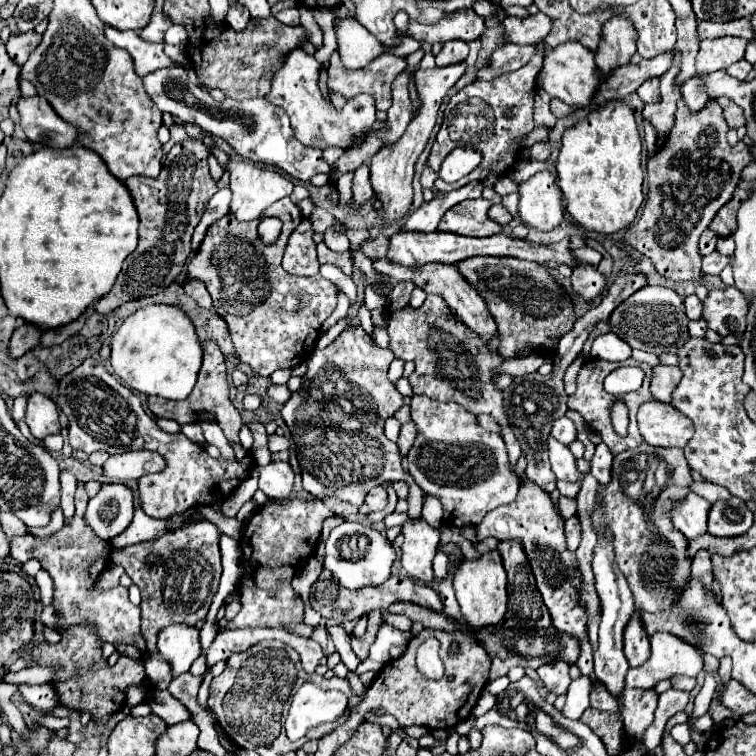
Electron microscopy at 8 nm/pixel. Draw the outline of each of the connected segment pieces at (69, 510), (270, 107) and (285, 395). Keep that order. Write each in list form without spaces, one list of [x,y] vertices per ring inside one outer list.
[[[67,472],[60,474],[60,506],[66,518],[74,514],[74,492],[76,492],[76,478]]]
[[[182,66],[162,68],[154,74],[144,76],[144,86],[162,112],[168,112],[182,122],[192,122],[210,136],[222,138],[242,158],[276,166],[300,182],[308,182],[318,172],[324,172],[324,174],[330,172],[330,166],[322,156],[322,150],[300,144],[292,134],[288,114],[284,114],[280,106],[264,98],[252,98],[252,100],[224,98],[222,102],[216,102],[206,90],[194,86],[188,80],[186,70]]]
[[[270,386],[270,388],[268,388],[268,396],[270,396],[272,400],[284,404],[284,402],[288,402],[288,398],[290,398],[292,394],[290,394],[288,386]]]

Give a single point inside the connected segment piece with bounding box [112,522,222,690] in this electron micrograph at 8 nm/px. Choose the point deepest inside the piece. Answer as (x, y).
(178, 573)

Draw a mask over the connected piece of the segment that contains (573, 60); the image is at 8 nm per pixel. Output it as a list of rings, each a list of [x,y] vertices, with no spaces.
[[[562,42],[546,52],[544,66],[538,78],[542,78],[540,84],[552,98],[560,98],[566,104],[588,106],[590,98],[594,96],[596,86],[600,84],[602,74],[594,62],[594,54],[588,48],[580,46],[580,42]]]

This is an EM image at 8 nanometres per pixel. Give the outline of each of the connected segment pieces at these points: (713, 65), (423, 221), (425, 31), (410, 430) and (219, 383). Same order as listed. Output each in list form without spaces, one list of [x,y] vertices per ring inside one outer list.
[[[724,36],[724,38],[706,38],[700,42],[700,52],[696,56],[696,72],[710,74],[716,70],[726,70],[732,62],[744,58],[746,50],[744,38]]]
[[[468,182],[468,186],[462,186],[458,190],[452,192],[438,192],[430,202],[424,202],[420,208],[416,208],[406,224],[400,230],[412,232],[412,230],[420,230],[420,232],[434,232],[440,218],[458,202],[468,200],[468,198],[480,198],[482,196],[482,182]]]
[[[458,10],[456,14],[448,14],[448,18],[442,18],[436,24],[418,24],[408,22],[408,34],[414,40],[424,40],[428,44],[434,42],[448,42],[448,40],[476,40],[480,38],[484,30],[482,16],[478,16],[474,10]]]
[[[408,422],[408,424],[404,424],[402,426],[402,430],[400,430],[400,438],[398,438],[398,448],[400,448],[400,454],[408,454],[408,450],[410,450],[410,446],[412,446],[412,442],[414,442],[414,436],[416,436],[416,428],[414,428],[414,424],[412,422]]]
[[[202,340],[202,368],[198,372],[198,382],[192,390],[192,394],[186,400],[164,400],[164,398],[148,398],[148,410],[158,416],[158,418],[172,418],[176,420],[180,426],[190,424],[190,422],[204,422],[204,420],[212,420],[216,422],[228,440],[238,442],[238,432],[242,428],[242,418],[240,412],[232,406],[230,398],[228,398],[228,380],[226,380],[226,362],[224,362],[224,354],[220,352],[218,344],[214,340]]]

